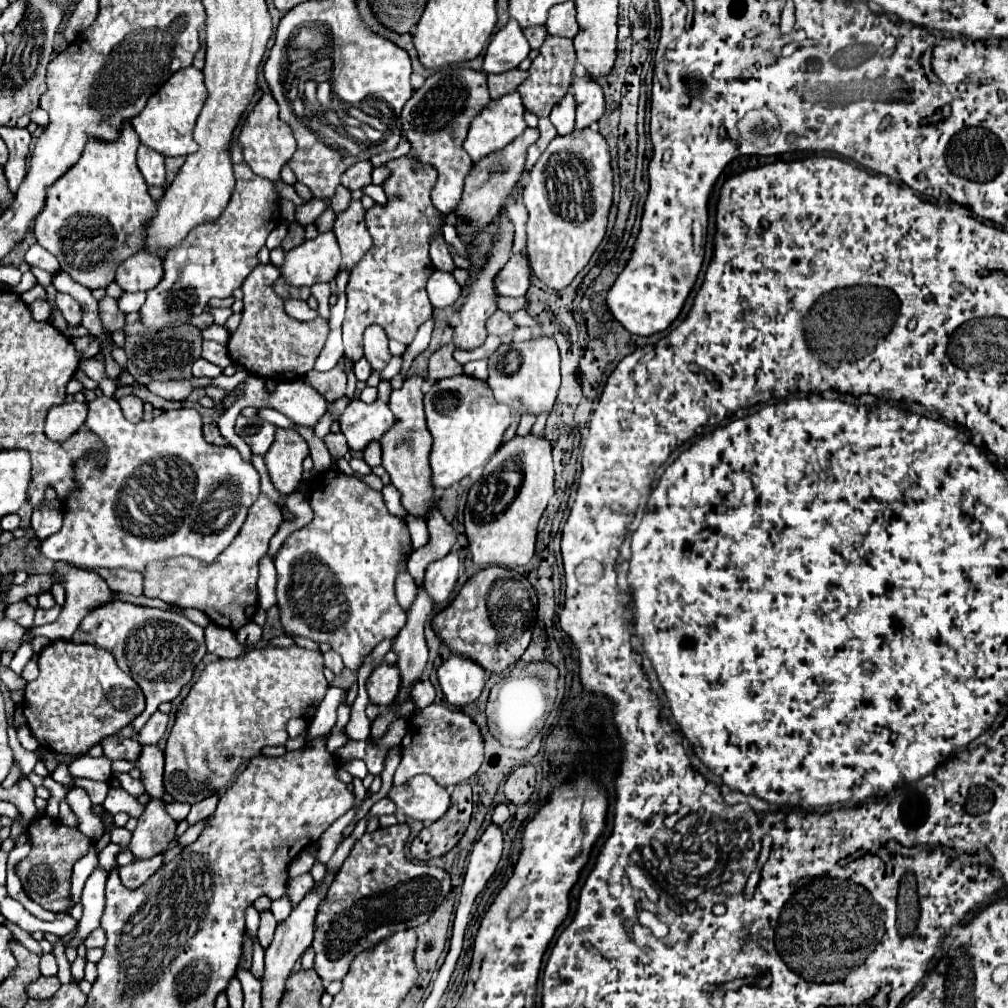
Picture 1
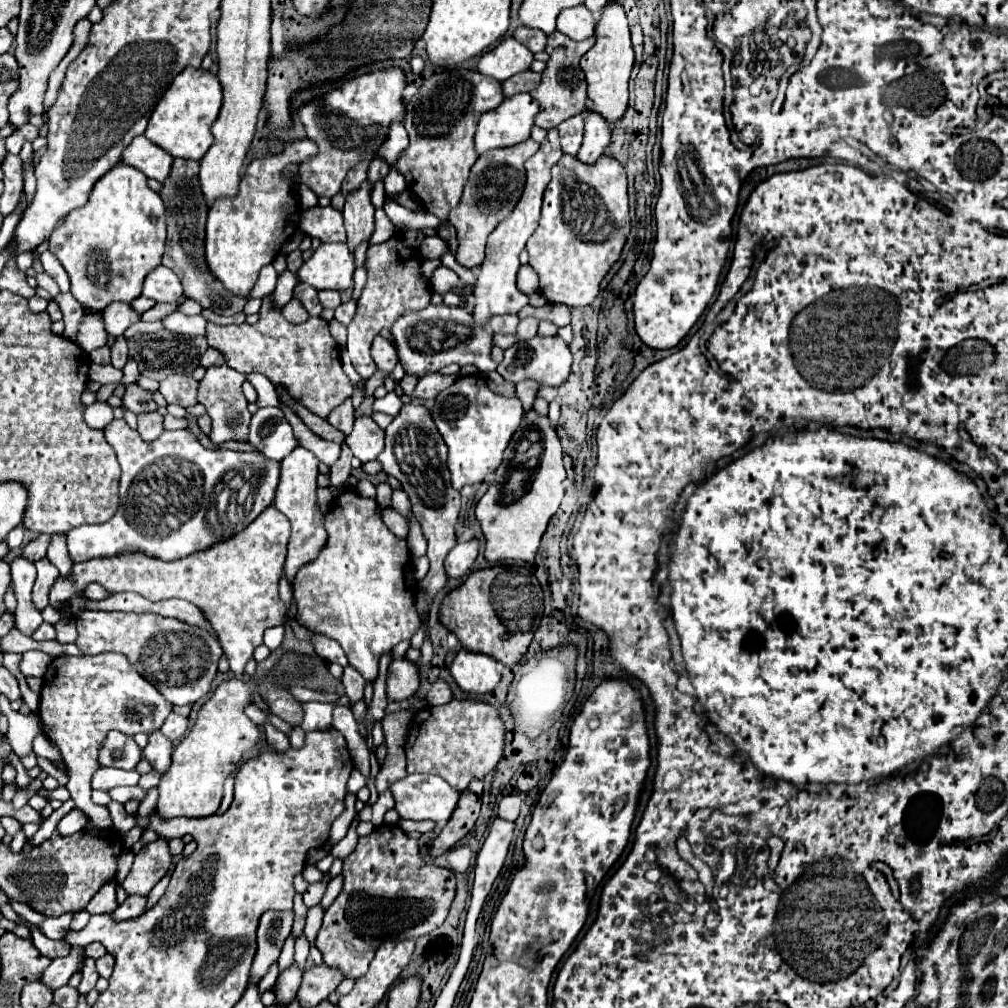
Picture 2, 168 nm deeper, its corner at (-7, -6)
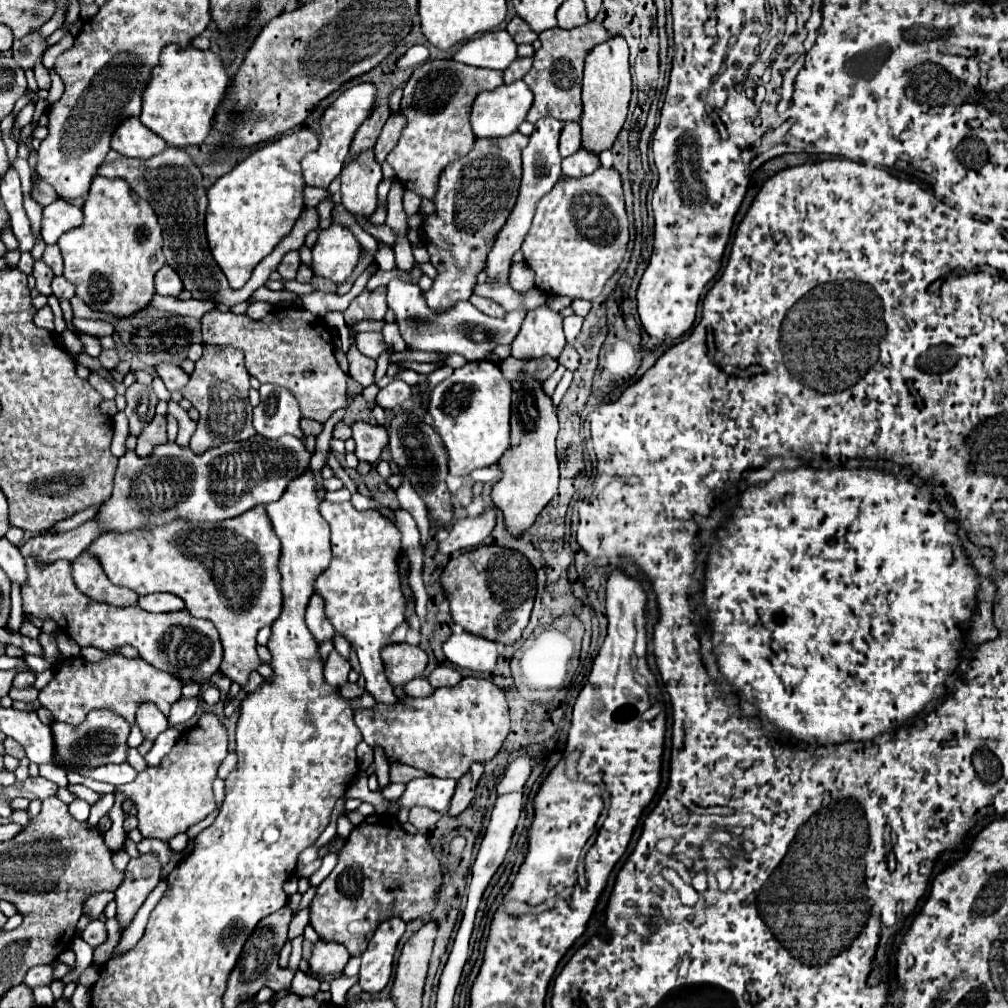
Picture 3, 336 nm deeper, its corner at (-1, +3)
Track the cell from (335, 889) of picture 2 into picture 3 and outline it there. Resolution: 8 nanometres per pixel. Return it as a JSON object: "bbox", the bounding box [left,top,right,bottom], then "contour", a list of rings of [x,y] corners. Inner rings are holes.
{"bbox":[289,908,309,938],"contour":[[[309,908],[299,910],[297,914],[293,914],[291,924],[289,924],[289,938],[295,938],[303,932],[303,928],[309,924]]]}

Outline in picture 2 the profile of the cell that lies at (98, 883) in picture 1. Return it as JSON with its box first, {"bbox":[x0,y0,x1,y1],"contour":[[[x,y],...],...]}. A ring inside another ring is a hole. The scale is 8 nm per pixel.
{"bbox":[39,947,83,991],"contour":[[[73,947],[71,953],[67,957],[59,957],[59,959],[53,959],[53,963],[43,971],[43,975],[39,977],[39,981],[51,989],[51,991],[57,991],[59,987],[67,985],[69,977],[75,973],[77,965],[79,965],[79,959],[83,957],[83,947]]]}

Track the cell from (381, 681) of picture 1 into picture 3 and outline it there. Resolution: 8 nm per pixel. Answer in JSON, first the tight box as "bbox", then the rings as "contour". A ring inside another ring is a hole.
{"bbox":[381,644,427,686],"contour":[[[389,644],[381,650],[385,676],[393,686],[405,686],[409,680],[419,678],[427,666],[427,654],[419,646]]]}

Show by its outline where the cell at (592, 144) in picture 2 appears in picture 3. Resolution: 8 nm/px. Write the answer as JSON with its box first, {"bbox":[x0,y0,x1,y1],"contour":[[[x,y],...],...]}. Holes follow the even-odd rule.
{"bbox":[563,146,599,178],"contour":[[[583,146],[563,158],[563,176],[571,176],[571,178],[579,178],[579,176],[585,176],[585,174],[591,174],[595,168],[599,166],[599,154],[587,154],[587,150],[583,150]]]}

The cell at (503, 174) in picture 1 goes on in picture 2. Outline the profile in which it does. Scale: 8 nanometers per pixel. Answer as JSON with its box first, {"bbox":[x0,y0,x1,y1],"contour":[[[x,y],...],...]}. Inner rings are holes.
{"bbox":[447,139,539,269],"contour":[[[527,139],[525,143],[519,143],[517,147],[505,147],[497,151],[489,151],[477,159],[477,163],[471,167],[471,175],[467,185],[463,187],[461,203],[449,211],[447,221],[457,229],[457,253],[455,261],[467,269],[479,267],[485,257],[485,243],[489,233],[501,223],[509,211],[515,209],[521,191],[525,187],[525,161],[537,151],[539,143],[533,139]]]}

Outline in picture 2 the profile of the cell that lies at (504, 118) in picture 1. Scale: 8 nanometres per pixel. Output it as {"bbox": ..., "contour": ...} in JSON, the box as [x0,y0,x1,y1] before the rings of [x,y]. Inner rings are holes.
{"bbox":[475,93,539,155],"contour":[[[529,93],[507,97],[497,109],[481,115],[475,149],[479,155],[499,147],[511,147],[529,139],[533,119],[539,113],[539,103]]]}

